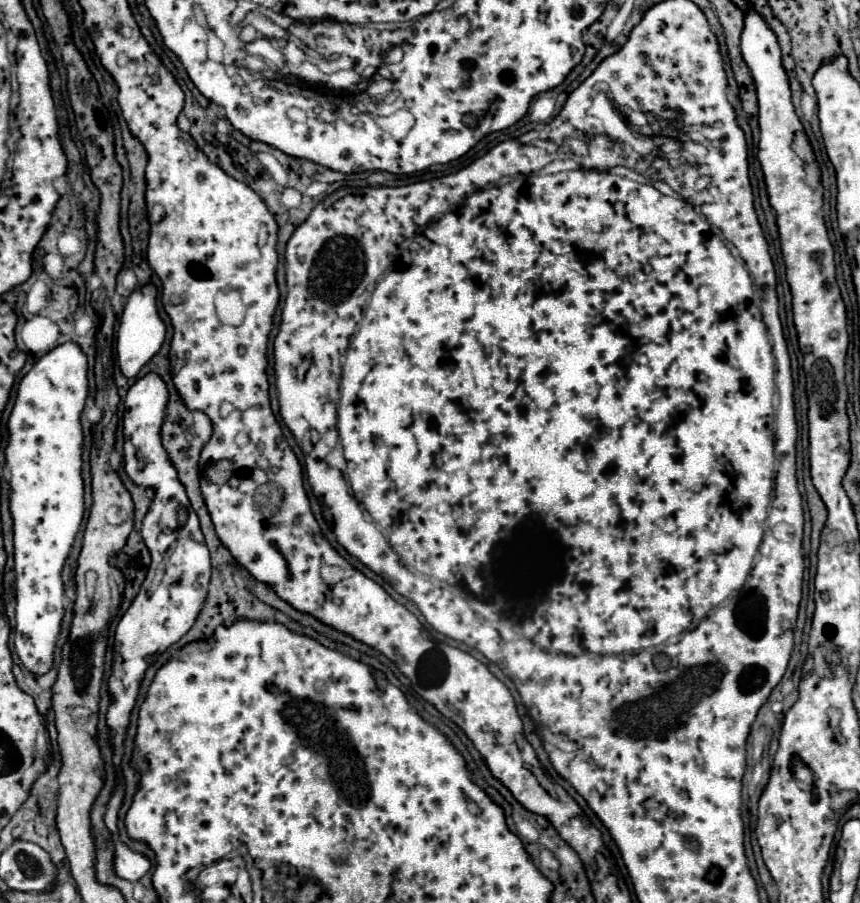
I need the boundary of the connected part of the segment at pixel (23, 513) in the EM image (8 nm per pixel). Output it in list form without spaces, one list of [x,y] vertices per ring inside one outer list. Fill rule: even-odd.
[[[75,342],[59,344],[23,376],[7,424],[9,444],[5,458],[11,468],[9,484],[17,574],[17,624],[13,642],[21,664],[35,676],[47,674],[53,666],[55,642],[65,616],[61,570],[83,520],[81,412],[87,392],[87,356]]]

